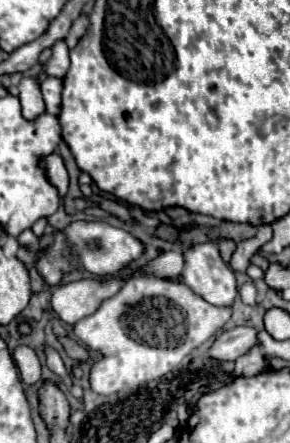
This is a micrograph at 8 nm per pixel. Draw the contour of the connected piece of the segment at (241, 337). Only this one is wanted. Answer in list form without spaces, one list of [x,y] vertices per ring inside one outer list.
[[[235,327],[231,331],[219,333],[215,345],[209,349],[207,357],[217,361],[235,361],[237,357],[249,353],[255,345],[261,345],[257,339],[257,329],[253,327]]]

